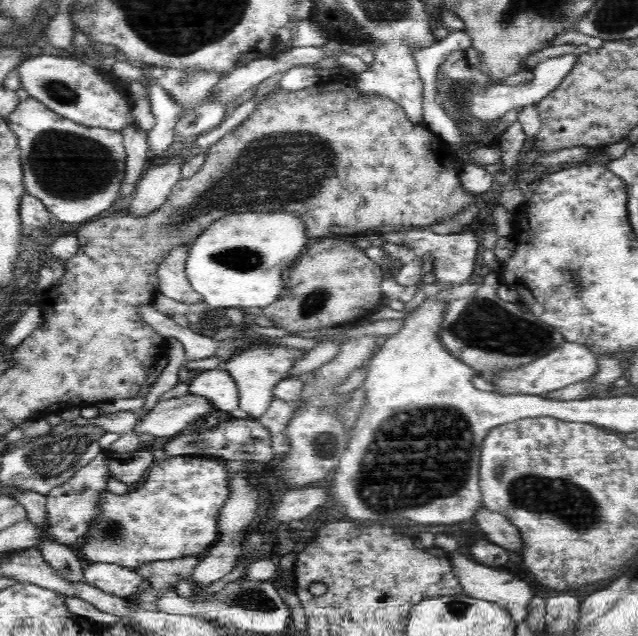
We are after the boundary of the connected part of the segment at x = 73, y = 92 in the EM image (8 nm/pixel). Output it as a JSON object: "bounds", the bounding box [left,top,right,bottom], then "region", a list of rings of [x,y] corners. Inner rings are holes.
{"bounds":[16,54,137,132],"region":[[[43,54],[28,56],[16,70],[21,82],[20,88],[26,90],[30,98],[42,102],[64,118],[84,126],[118,132],[128,124],[137,124],[132,112],[135,102],[129,97],[126,84],[116,78],[112,71],[92,67],[73,57]]]}

